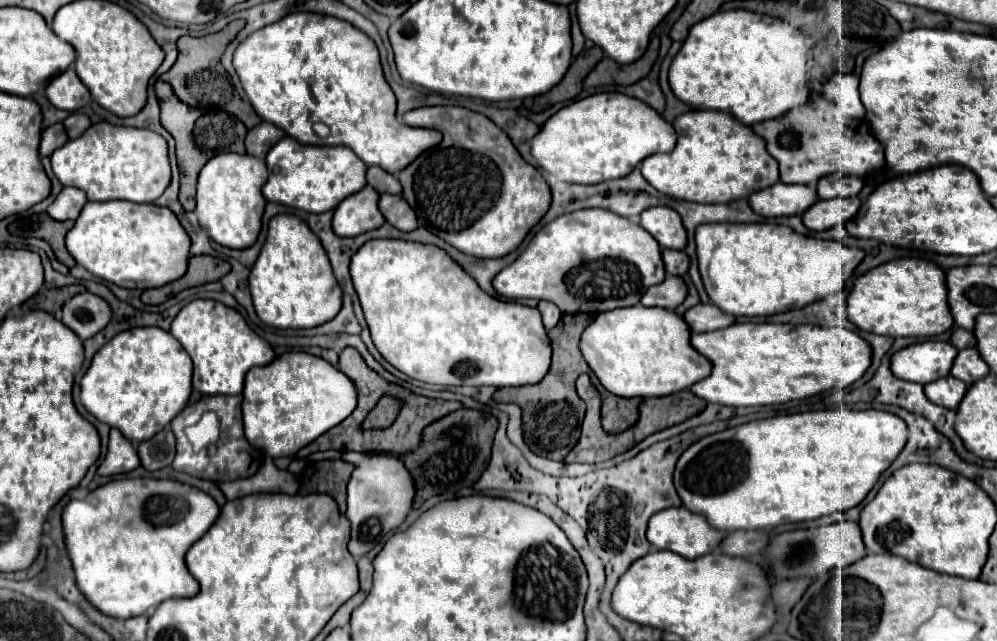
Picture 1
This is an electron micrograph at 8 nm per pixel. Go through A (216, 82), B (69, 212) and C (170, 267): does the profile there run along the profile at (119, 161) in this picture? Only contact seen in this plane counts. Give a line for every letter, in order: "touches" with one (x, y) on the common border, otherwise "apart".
A: apart
B: touches (78, 188)
C: touches (120, 199)

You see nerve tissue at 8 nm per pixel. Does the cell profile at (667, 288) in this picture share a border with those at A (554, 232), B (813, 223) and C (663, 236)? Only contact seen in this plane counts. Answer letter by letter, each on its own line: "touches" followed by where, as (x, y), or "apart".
A: touches (650, 286)
B: apart
C: apart

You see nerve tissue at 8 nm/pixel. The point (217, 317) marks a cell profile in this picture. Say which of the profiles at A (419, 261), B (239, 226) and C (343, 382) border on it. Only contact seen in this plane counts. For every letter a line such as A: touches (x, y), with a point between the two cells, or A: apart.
A: apart
B: apart
C: touches (252, 368)

